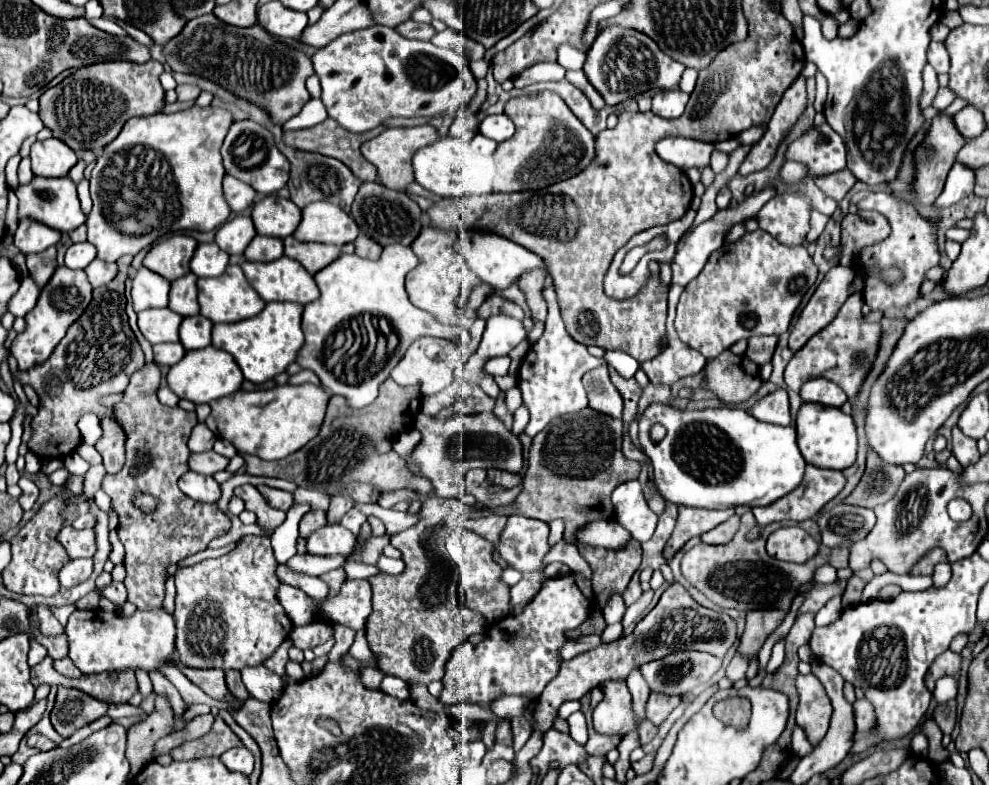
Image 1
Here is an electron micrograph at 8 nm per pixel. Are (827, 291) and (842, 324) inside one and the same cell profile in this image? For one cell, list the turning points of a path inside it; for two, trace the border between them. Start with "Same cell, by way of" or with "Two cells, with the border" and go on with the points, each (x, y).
Two cells, with the border (794, 352), (799, 351), (815, 333), (827, 327), (835, 319), (839, 309), (845, 304), (850, 294)

